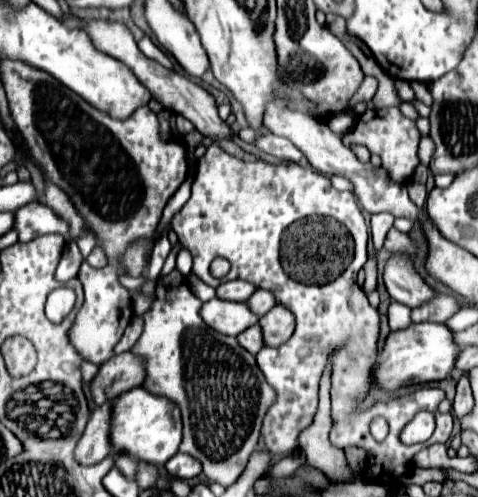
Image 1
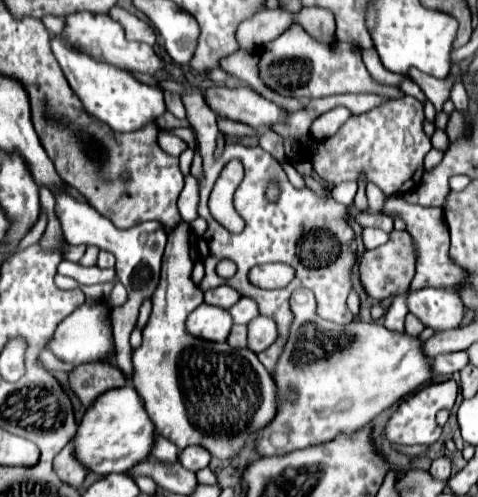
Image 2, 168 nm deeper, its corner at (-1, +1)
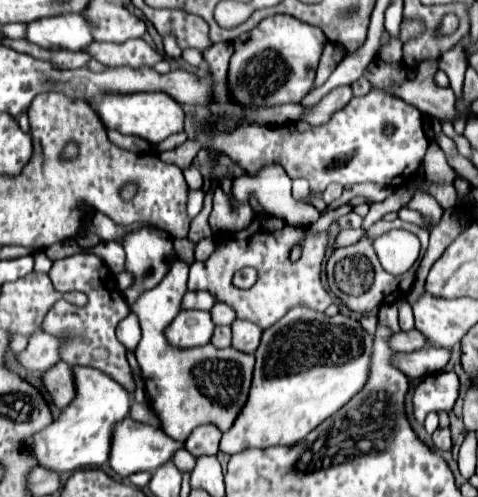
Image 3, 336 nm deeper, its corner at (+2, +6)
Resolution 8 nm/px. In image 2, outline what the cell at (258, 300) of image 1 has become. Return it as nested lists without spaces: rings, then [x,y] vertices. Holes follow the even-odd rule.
[[[243,297],[241,301],[237,301],[231,309],[229,309],[231,317],[235,323],[243,323],[247,325],[249,321],[253,321],[257,315],[259,315],[259,305],[255,299],[251,297]]]

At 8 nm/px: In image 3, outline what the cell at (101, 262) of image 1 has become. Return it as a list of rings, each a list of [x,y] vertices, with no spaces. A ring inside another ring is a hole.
[[[100,242],[90,252],[102,258],[114,274],[124,272],[124,248],[120,248],[118,242]]]

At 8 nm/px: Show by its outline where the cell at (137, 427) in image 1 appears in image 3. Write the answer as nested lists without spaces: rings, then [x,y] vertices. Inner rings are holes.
[[[74,366],[72,370],[76,376],[76,396],[72,404],[68,404],[68,408],[62,410],[60,418],[56,418],[48,428],[32,436],[32,442],[28,444],[30,456],[38,466],[50,468],[52,472],[60,474],[102,466],[104,462],[108,462],[114,424],[124,420],[130,410],[128,392],[110,376],[86,366]]]

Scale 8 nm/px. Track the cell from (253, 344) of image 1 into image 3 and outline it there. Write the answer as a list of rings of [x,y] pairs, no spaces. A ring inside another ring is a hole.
[[[216,326],[210,344],[214,344],[216,348],[228,348],[230,346],[230,338],[232,338],[230,326]]]

